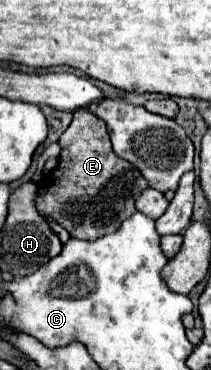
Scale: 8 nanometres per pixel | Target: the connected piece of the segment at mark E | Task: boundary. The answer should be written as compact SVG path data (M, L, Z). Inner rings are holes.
M88 110L74 112L72 124L58 142L62 146L58 166L38 184L38 212L62 224L72 238L96 240L114 232L136 212L134 202L148 188L146 178L130 162L114 154L106 124Z

